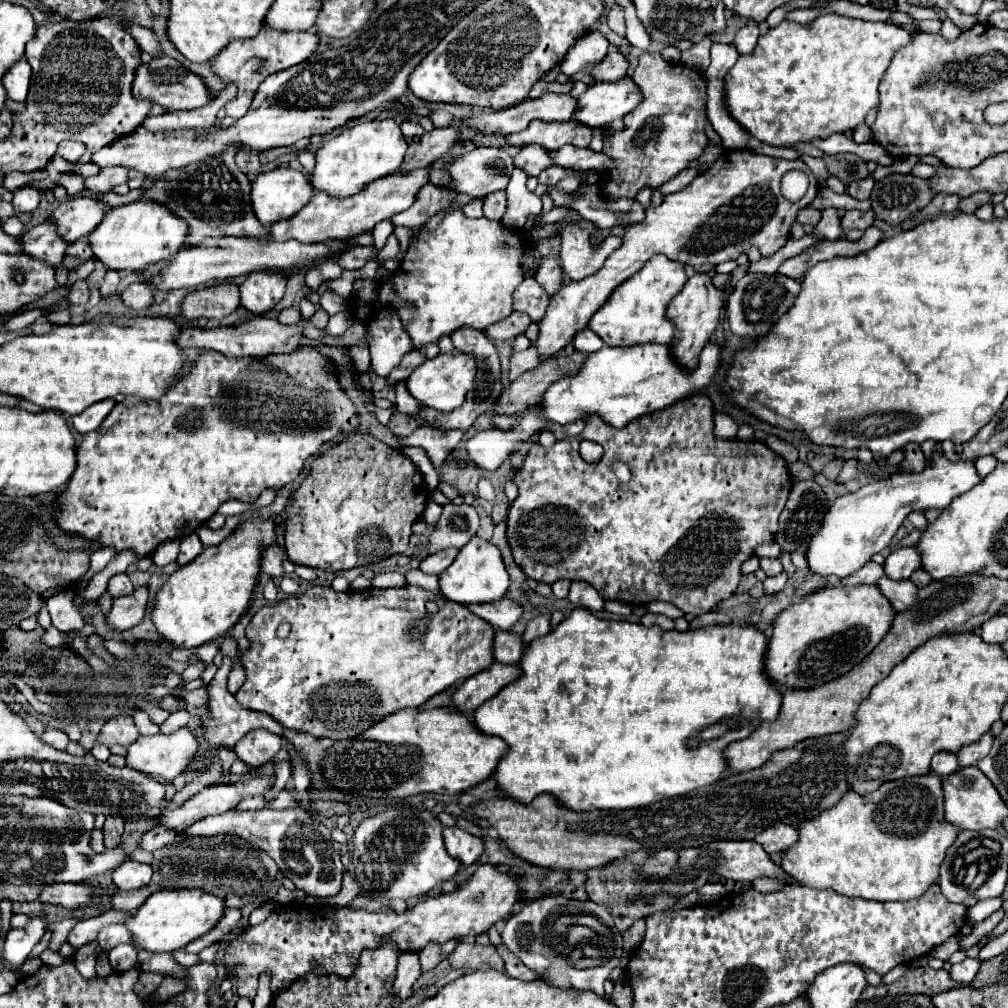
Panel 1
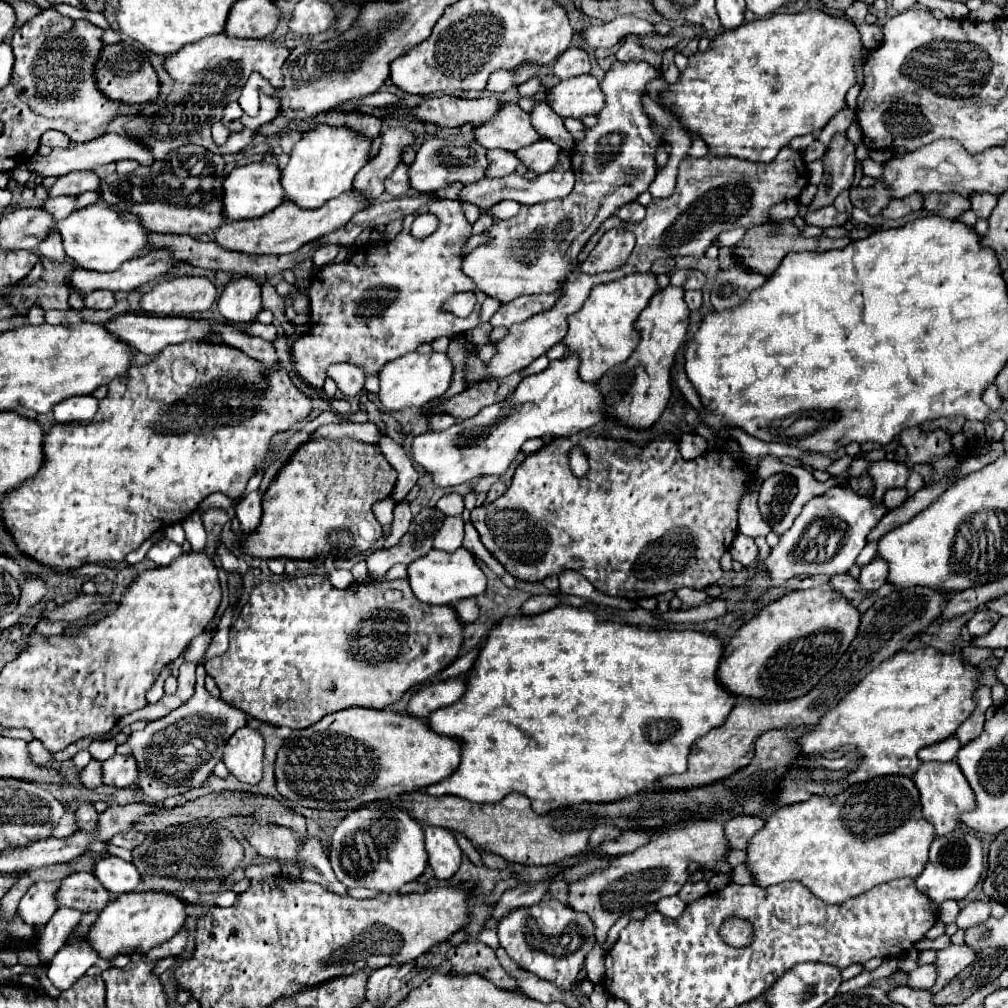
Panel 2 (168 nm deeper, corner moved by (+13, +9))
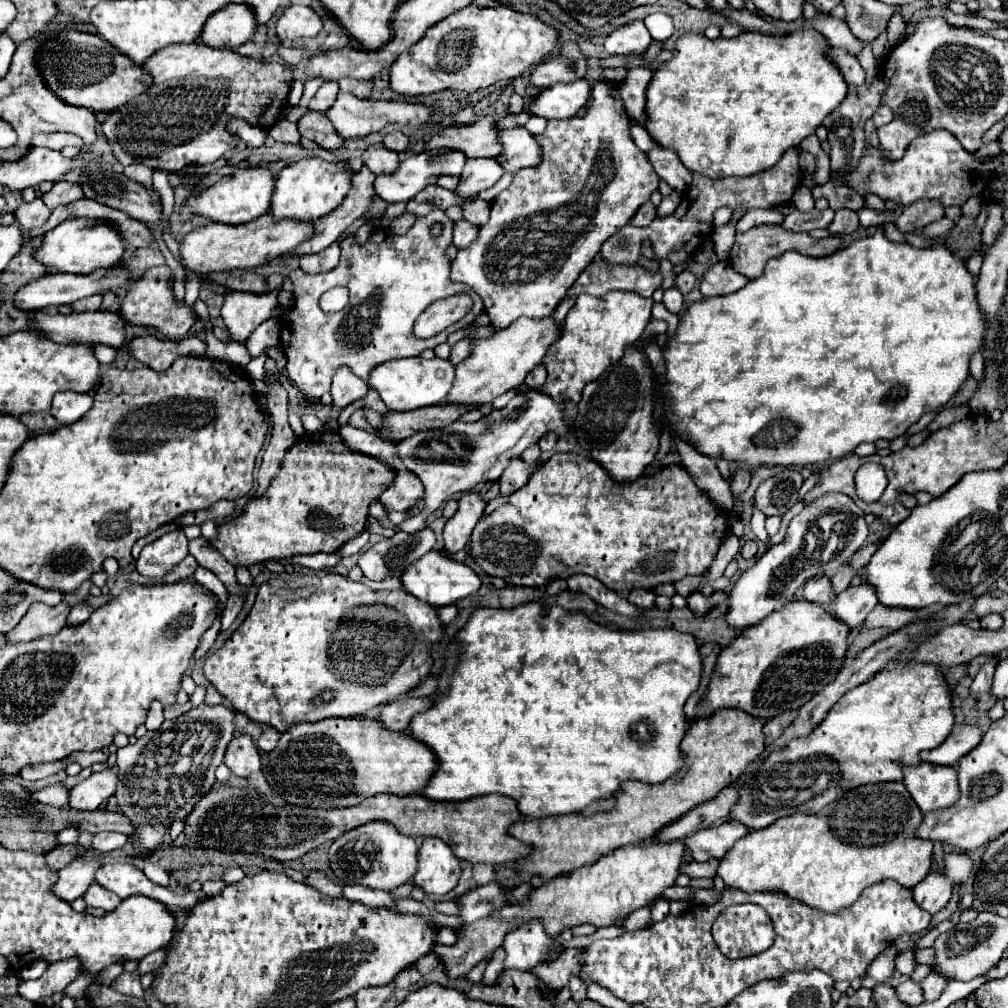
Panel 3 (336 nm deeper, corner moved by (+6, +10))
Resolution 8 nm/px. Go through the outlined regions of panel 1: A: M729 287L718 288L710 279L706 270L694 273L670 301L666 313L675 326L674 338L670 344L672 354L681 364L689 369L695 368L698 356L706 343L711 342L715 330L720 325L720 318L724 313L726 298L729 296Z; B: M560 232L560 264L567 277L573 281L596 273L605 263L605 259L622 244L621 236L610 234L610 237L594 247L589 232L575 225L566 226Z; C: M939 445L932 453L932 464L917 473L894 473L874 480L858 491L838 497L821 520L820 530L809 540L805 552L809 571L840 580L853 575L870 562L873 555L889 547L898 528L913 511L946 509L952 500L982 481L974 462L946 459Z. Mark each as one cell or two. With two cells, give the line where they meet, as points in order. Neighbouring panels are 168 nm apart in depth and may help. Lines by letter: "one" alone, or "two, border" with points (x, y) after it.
A: one
B: one
C: one

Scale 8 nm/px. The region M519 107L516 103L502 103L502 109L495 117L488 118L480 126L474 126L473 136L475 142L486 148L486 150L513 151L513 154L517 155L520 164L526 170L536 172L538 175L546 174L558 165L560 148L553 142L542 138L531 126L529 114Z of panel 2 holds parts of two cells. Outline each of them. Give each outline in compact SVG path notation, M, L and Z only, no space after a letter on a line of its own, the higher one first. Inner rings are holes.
M502 103L502 109L495 117L488 118L480 126L474 126L475 142L486 150L507 151L538 142L542 136L531 126L529 114L519 107L516 103Z
M541 138L538 142L531 143L530 146L522 146L513 151L520 164L528 171L543 175L554 169L558 165L560 148L553 142Z

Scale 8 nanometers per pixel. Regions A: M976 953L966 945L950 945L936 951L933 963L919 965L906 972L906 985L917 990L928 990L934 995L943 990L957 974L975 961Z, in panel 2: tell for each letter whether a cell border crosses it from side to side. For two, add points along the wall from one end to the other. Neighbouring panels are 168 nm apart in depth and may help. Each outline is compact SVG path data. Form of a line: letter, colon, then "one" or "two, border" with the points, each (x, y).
A: two, border (931, 964), (937, 970), (937, 976), (930, 989)

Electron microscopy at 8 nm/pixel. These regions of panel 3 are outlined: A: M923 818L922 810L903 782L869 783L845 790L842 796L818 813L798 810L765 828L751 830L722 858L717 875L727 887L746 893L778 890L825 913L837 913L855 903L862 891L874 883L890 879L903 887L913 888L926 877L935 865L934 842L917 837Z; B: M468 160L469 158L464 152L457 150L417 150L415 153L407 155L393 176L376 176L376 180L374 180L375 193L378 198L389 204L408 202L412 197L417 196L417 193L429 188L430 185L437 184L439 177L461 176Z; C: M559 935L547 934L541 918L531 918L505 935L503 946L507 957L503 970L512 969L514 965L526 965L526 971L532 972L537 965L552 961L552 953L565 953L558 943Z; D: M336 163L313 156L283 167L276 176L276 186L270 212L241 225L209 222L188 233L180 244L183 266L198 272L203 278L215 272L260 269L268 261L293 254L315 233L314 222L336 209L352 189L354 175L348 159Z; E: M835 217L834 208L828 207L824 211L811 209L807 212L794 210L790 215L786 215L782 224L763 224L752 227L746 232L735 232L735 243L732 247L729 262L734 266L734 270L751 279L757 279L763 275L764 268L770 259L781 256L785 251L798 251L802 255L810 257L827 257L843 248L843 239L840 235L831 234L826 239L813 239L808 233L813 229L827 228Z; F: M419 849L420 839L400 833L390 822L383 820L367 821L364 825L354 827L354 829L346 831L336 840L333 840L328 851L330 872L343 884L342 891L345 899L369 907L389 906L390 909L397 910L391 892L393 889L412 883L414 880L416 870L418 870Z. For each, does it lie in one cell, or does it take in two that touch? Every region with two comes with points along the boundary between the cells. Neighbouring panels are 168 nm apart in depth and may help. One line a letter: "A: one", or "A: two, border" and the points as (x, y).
A: one
B: one
C: one
D: two, border (269, 213), (277, 219), (287, 217), (308, 219), (313, 222)
E: two, border (781, 224), (794, 231), (808, 232)
F: two, border (343, 884), (364, 884), (369, 888), (383, 889), (390, 892)

